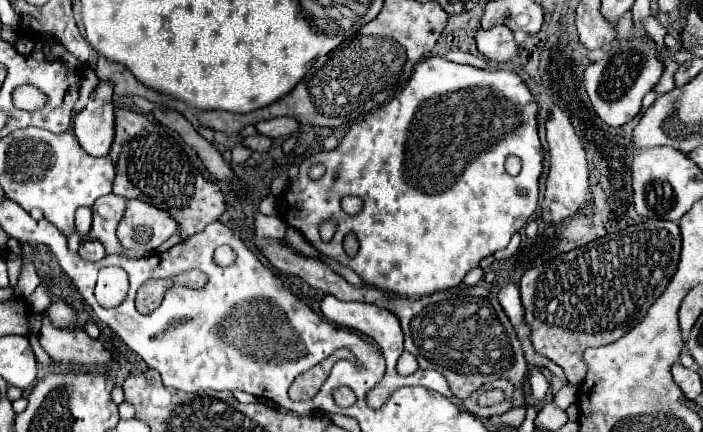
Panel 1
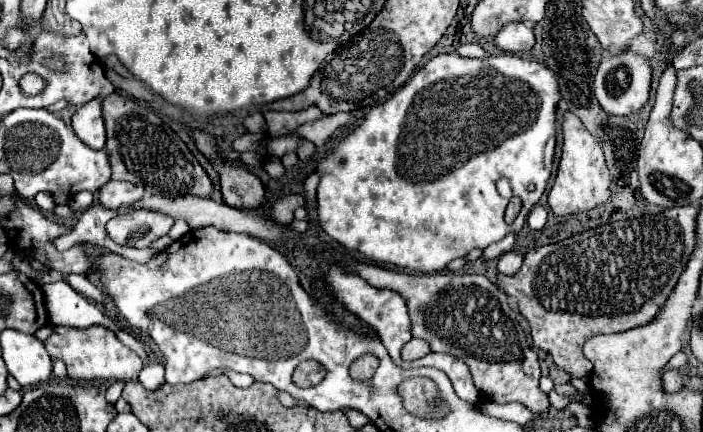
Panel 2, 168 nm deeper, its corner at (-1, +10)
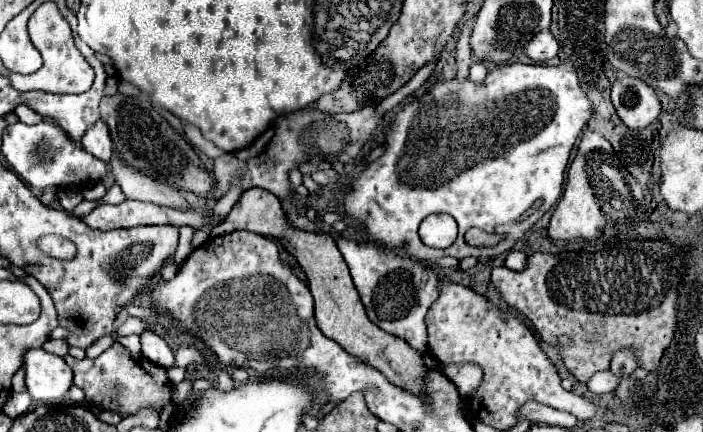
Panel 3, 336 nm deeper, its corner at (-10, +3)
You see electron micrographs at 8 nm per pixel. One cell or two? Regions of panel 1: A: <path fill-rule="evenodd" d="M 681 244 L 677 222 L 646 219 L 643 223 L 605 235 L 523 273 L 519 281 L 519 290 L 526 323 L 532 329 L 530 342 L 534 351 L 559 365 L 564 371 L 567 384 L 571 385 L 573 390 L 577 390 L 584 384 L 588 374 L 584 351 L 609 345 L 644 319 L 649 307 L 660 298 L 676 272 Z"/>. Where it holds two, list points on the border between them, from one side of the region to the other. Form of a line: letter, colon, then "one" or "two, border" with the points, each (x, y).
A: one

